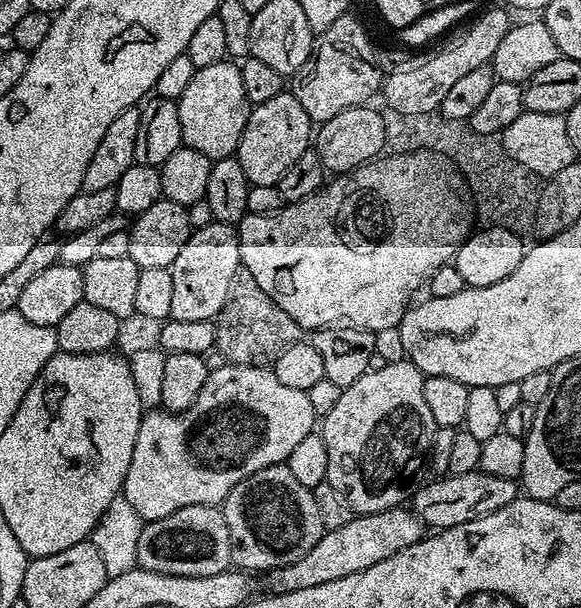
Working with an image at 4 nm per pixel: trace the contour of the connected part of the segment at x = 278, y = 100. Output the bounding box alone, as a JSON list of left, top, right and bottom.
[236,91,312,185]

